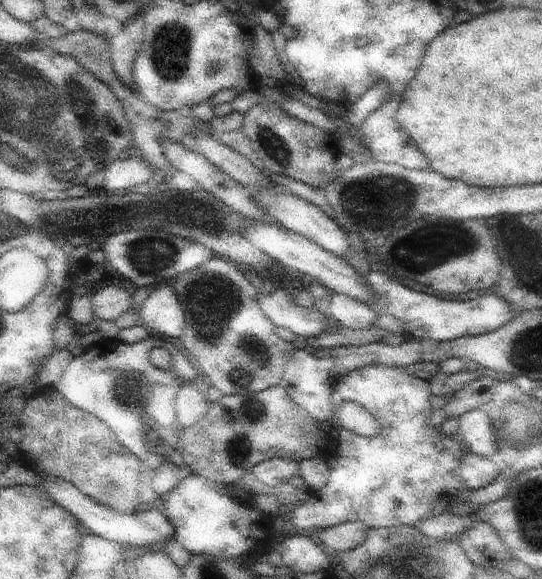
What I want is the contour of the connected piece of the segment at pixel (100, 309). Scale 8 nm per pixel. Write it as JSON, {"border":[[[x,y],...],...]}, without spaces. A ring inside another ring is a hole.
{"border":[[[113,284],[102,286],[93,294],[93,310],[96,317],[100,319],[114,322],[133,305],[133,296]]]}

